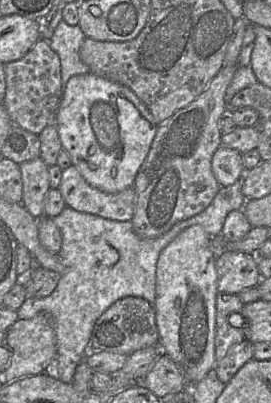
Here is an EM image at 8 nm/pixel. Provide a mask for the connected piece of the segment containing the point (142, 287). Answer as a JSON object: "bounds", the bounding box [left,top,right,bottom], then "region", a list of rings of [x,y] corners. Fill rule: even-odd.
{"bounds":[17,179,246,383],"region":[[[242,179],[236,181],[234,184],[229,185],[229,186],[224,186],[220,187],[219,191],[211,201],[211,203],[199,214],[188,218],[186,220],[180,221],[176,223],[170,230],[168,230],[166,233],[163,235],[157,237],[157,238],[150,238],[150,239],[145,239],[145,238],[140,238],[134,231],[134,227],[131,221],[114,221],[110,219],[105,219],[102,218],[98,215],[93,215],[90,213],[82,213],[79,211],[76,211],[68,206],[66,206],[63,211],[56,217],[50,217],[52,218],[54,224],[59,228],[61,231],[62,235],[62,246],[61,250],[59,251],[58,255],[59,257],[63,260],[63,263],[65,265],[65,270],[61,274],[60,280],[54,289],[54,291],[47,297],[43,298],[34,298],[34,297],[27,297],[25,301],[23,302],[22,306],[17,310],[17,315],[18,318],[23,320],[23,319],[31,319],[34,316],[36,316],[40,312],[48,312],[51,314],[53,318],[53,325],[54,325],[54,330],[56,333],[57,337],[57,356],[55,358],[54,364],[52,368],[47,371],[48,374],[53,376],[54,378],[58,379],[59,381],[63,383],[72,383],[75,370],[77,365],[85,359],[87,356],[88,352],[90,352],[90,338],[92,335],[92,331],[94,328],[94,324],[96,323],[97,319],[117,300],[128,297],[128,296],[135,296],[135,297],[140,297],[148,301],[151,305],[154,307],[155,303],[155,298],[156,298],[156,265],[158,262],[159,255],[161,251],[171,242],[173,241],[177,235],[182,232],[184,229],[193,226],[193,225],[200,225],[204,228],[206,233],[210,236],[216,236],[221,233],[223,224],[225,222],[226,216],[233,210],[241,210],[245,204],[246,200],[245,197],[242,194]]]}

